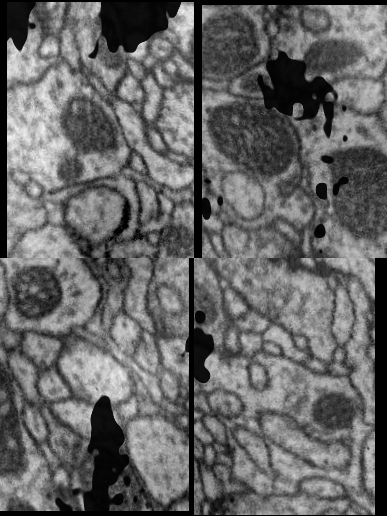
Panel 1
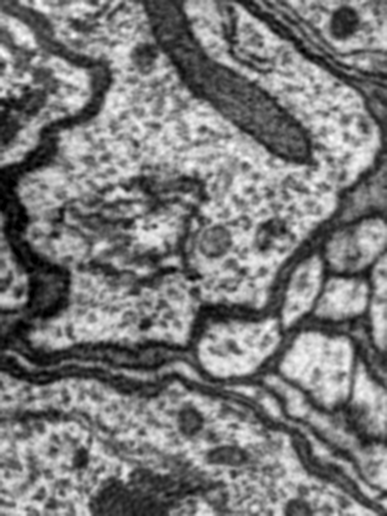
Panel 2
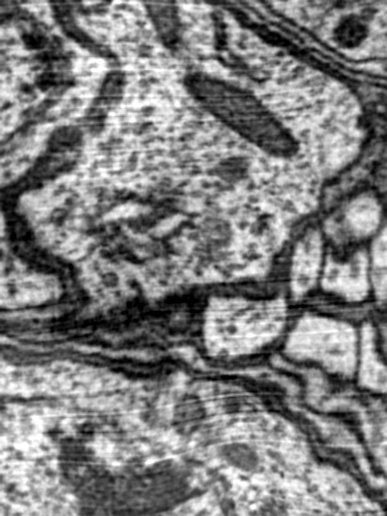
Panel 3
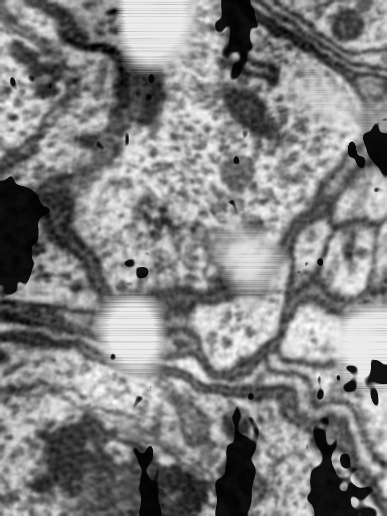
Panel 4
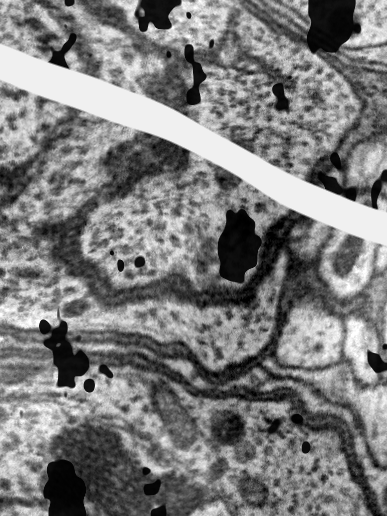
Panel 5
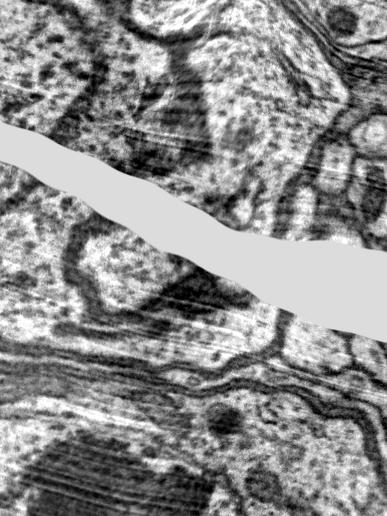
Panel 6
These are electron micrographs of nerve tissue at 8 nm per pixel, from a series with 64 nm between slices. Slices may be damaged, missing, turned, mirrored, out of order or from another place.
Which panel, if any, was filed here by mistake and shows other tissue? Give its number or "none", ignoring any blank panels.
1

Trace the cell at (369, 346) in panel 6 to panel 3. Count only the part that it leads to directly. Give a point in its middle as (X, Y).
(374, 376)

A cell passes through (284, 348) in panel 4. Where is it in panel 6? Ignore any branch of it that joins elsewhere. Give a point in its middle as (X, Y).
(314, 348)

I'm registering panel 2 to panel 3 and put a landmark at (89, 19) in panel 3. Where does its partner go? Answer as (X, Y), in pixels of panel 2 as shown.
(82, 29)

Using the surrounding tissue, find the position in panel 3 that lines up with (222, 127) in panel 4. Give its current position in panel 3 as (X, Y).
(213, 128)

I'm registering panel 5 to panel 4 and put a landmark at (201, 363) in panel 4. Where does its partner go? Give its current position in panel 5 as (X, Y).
(196, 372)

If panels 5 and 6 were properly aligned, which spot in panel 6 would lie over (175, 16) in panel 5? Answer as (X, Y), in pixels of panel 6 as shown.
(168, 10)

